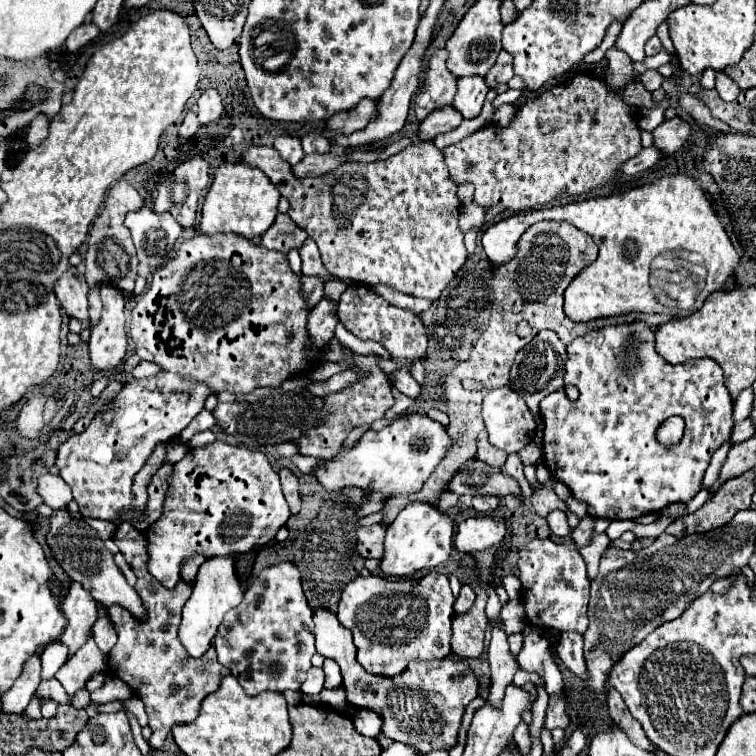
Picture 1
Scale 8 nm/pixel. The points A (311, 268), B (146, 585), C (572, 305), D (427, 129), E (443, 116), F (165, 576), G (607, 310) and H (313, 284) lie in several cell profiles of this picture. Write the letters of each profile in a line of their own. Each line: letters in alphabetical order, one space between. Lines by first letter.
A
B
C G
D E
F
H

